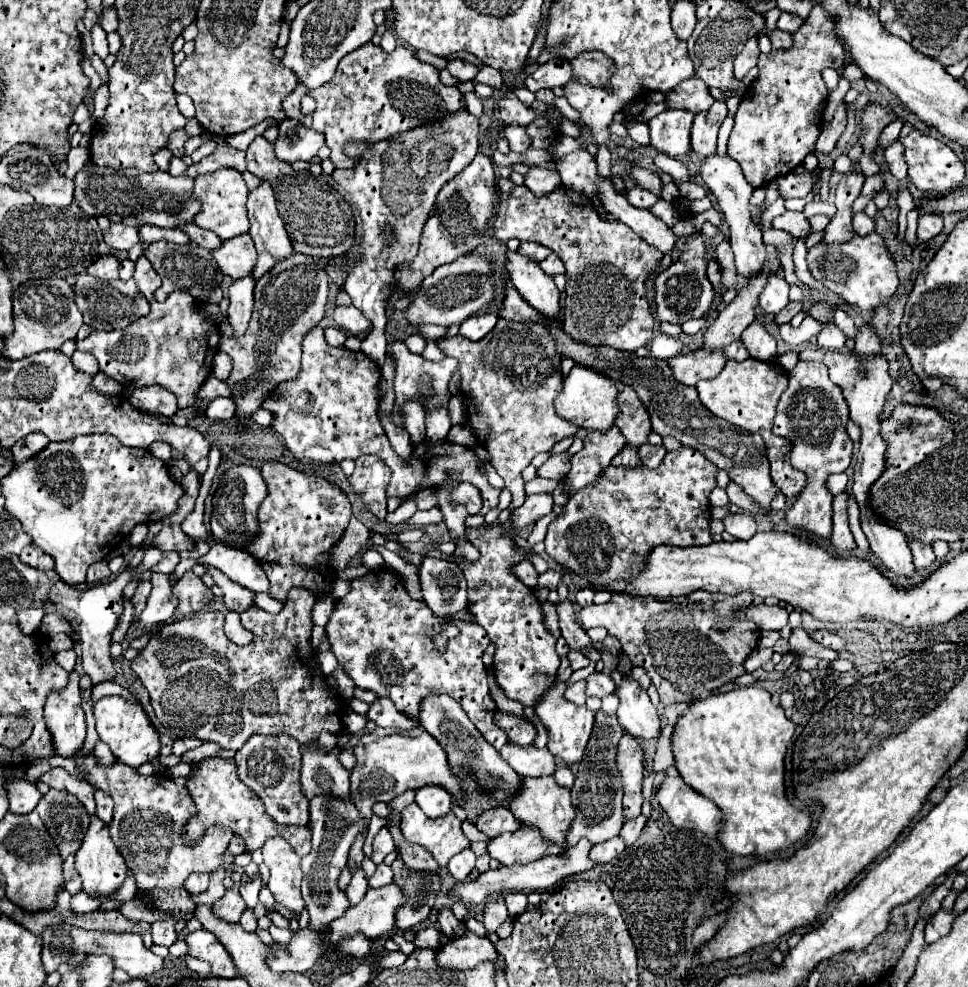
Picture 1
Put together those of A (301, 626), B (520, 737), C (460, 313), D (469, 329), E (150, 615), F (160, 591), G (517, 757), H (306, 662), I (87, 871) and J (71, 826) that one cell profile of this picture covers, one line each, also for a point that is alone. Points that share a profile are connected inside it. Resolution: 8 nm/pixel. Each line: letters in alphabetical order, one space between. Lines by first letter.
A H
B
C
D
E F
G
I
J

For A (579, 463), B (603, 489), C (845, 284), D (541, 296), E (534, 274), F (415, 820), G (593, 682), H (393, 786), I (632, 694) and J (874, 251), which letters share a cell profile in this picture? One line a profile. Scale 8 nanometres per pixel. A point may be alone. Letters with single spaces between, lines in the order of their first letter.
A
B
C J
D E
F
G
H
I

